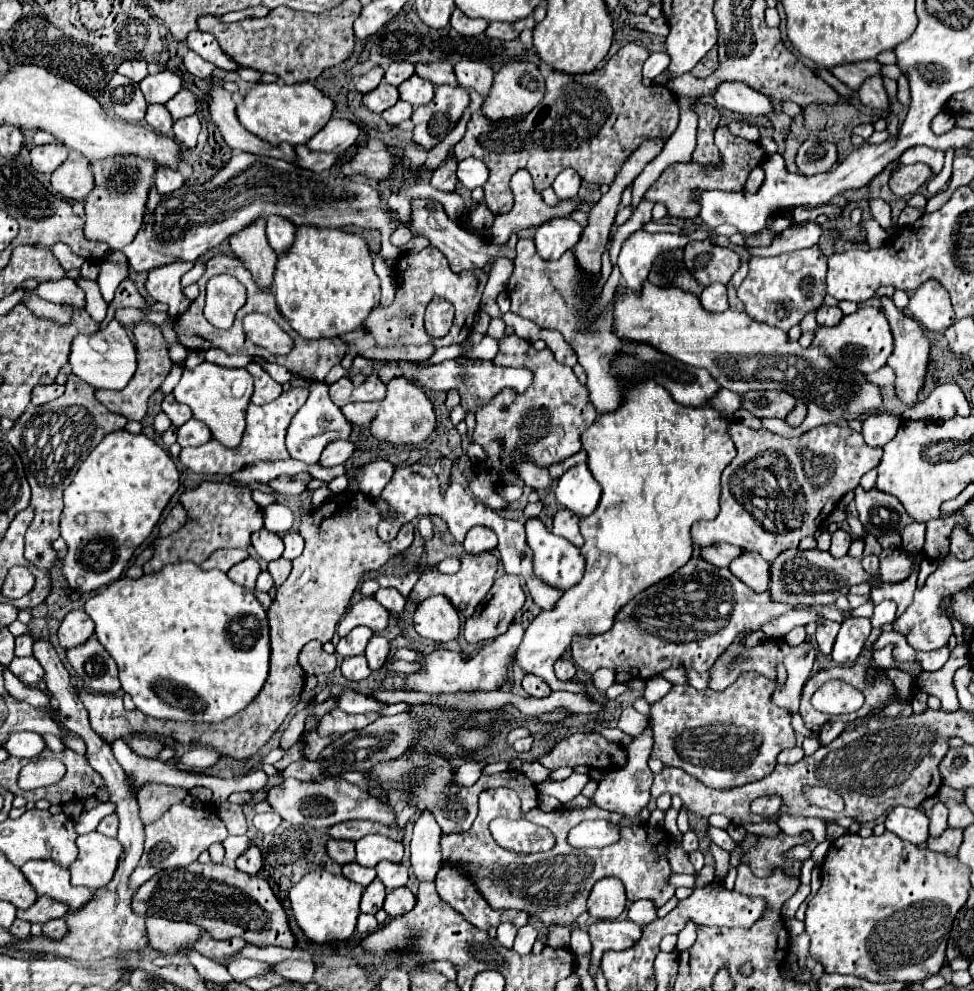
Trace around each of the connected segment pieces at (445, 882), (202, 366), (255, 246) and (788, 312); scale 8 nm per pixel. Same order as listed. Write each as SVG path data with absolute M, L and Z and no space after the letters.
M441 869L437 873L435 885L439 897L447 905L457 909L471 925L475 925L481 931L489 931L491 927L499 927L501 923L513 923L517 929L527 925L529 915L525 915L523 911L513 911L513 909L493 911L481 899L481 895L477 895L473 883L469 883L469 879L465 879L463 875L457 875L457 871L453 869Z
M203 361L193 369L185 367L173 395L179 403L191 407L193 417L201 419L221 445L237 447L245 431L245 413L253 395L253 377L245 369L227 369L209 361Z
M257 219L257 223L249 225L245 231L233 235L231 249L233 253L243 261L245 269L251 273L253 281L269 289L273 285L273 275L275 275L275 265L277 257L275 251L267 243L265 235L265 219Z
M817 245L793 251L791 255L751 257L749 275L737 289L737 297L745 303L745 311L759 323L767 323L771 327L779 327L781 331L789 331L807 313L823 305L825 271L827 271L827 257L819 251Z

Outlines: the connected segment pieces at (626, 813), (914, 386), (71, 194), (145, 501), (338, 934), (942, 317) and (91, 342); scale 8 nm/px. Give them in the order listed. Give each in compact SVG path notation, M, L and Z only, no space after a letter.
M650 726L633 739L633 743L627 747L627 755L629 755L629 761L625 767L617 769L617 771L609 771L605 775L605 779L599 783L599 789L595 791L593 795L593 801L597 807L603 807L603 809L609 809L609 811L615 811L615 813L621 813L621 825L629 825L629 823L635 823L635 825L641 825L641 811L643 807L647 807L649 803L649 789L653 785L653 771L649 769L647 761L649 761L649 753L651 753L651 745L653 739L651 739Z
M879 297L879 303L881 303L881 309L891 325L891 333L893 333L893 339L895 339L895 349L889 357L889 365L895 369L897 373L897 379L895 379L895 387L897 387L897 395L901 397L903 403L907 405L915 405L917 403L917 393L919 389L923 387L923 377L925 377L925 371L927 371L927 359L929 359L929 339L923 335L919 323L911 317L907 317L903 311L899 311L893 303L891 297Z
M69 157L51 177L51 189L67 201L85 201L93 191L93 175L85 157Z
M125 429L105 435L103 441L81 463L71 485L63 493L65 509L61 517L61 537L65 539L69 551L61 563L69 587L85 593L117 581L123 569L127 567L133 551L151 535L153 527L159 523L163 509L167 507L169 499L177 489L179 471L171 455L161 445L157 445L143 433L133 435Z
M313 871L307 873L297 885L293 885L293 889L289 891L289 901L295 921L299 923L303 933L315 943L329 943L329 941L343 941L353 935L359 917L361 895L363 887L345 879L343 875Z
M935 279L925 281L909 299L911 315L929 331L945 331L953 323L949 293Z
M113 319L107 329L93 335L77 335L71 345L71 371L95 389L123 389L137 369L137 349L127 331Z

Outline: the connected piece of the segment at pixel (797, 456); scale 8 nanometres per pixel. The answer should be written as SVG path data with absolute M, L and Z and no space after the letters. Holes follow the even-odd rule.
M733 421L727 429L729 437L737 447L737 457L727 465L721 475L721 511L715 521L701 521L691 527L691 537L699 547L711 547L715 543L731 543L747 551L757 551L767 563L773 563L775 557L787 549L797 549L803 537L813 535L819 525L835 511L843 493L855 489L859 479L879 465L883 457L883 447L871 447L865 443L863 435L849 425L819 425L801 437L785 439L773 435L765 429L749 429L741 421ZM755 461L775 461L771 467L757 467ZM739 469L737 487L731 485L731 477Z

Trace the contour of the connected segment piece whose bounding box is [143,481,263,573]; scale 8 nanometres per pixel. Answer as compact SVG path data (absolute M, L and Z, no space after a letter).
M203 481L195 489L186 489L179 497L179 501L189 511L189 515L199 519L199 523L185 525L179 533L173 533L169 537L157 537L153 541L155 555L151 563L143 565L145 573L155 573L165 565L179 563L179 561L191 561L195 565L201 565L213 551L225 549L225 547L247 549L251 533L263 527L263 513L259 511L259 505L253 501L251 489L243 485Z

